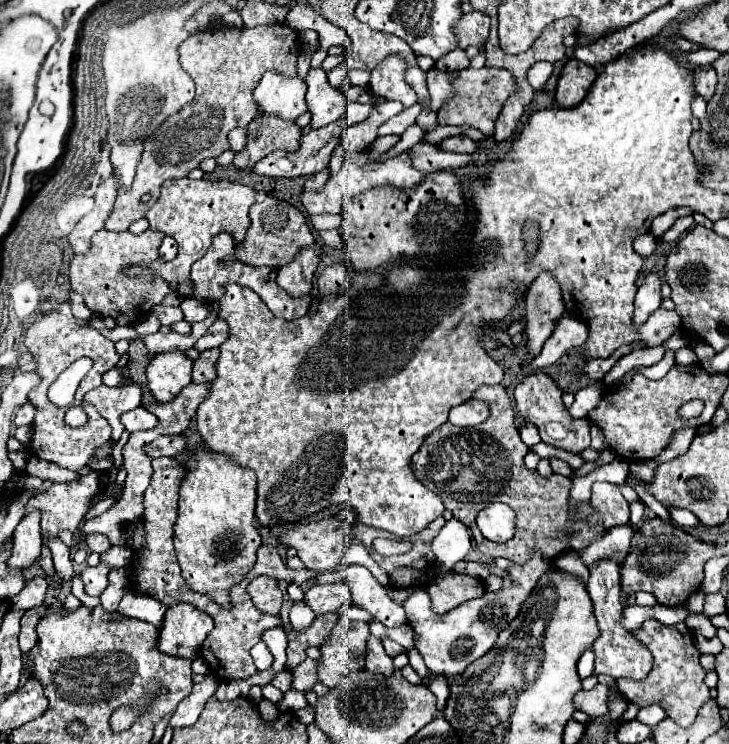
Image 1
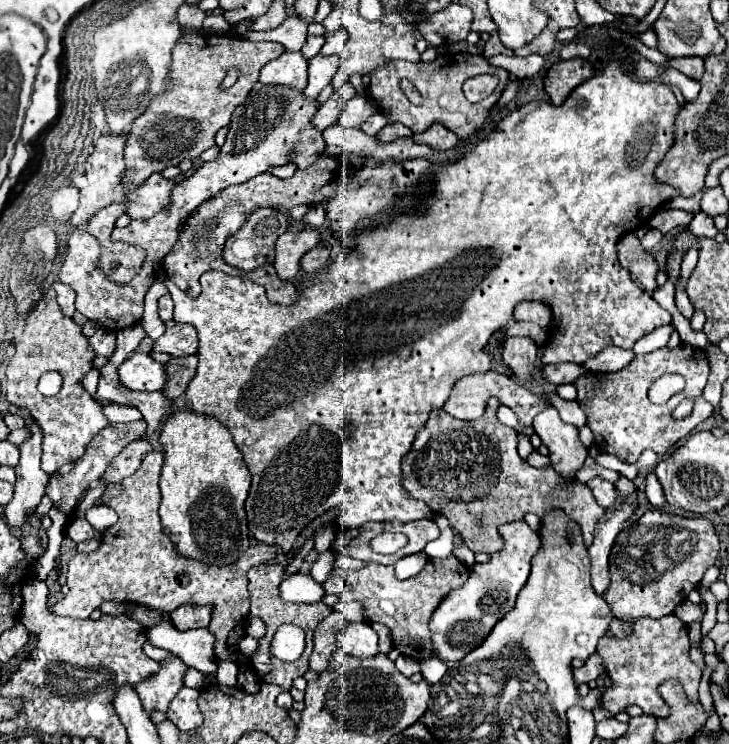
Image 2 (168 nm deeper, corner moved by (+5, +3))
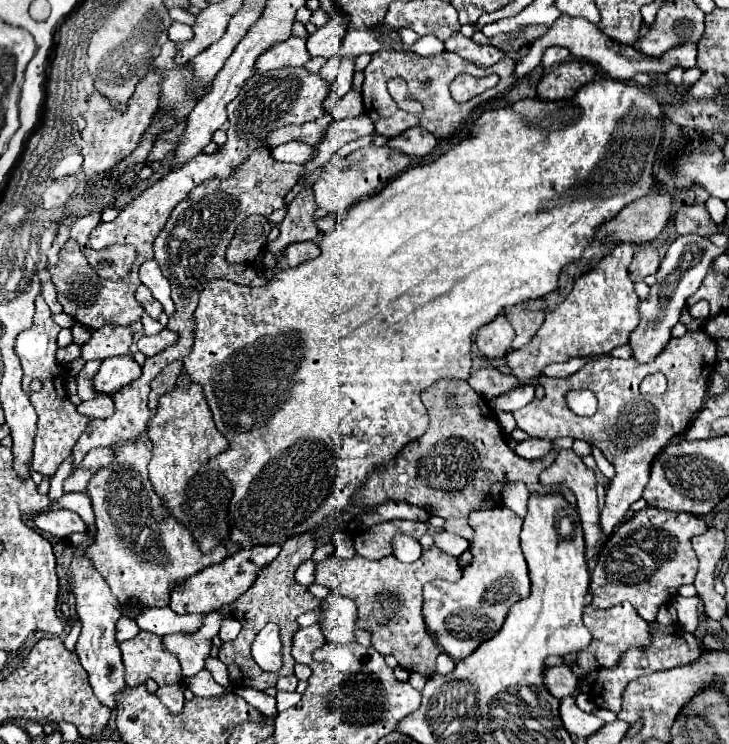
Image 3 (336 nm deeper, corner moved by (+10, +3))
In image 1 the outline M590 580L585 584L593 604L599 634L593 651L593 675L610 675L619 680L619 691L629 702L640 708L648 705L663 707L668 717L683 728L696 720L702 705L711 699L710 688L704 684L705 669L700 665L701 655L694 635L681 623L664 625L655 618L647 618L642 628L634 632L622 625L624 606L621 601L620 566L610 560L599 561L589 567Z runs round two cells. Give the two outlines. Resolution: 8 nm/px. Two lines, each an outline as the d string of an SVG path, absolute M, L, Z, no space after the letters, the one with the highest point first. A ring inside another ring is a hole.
M610 560L599 561L589 567L590 580L585 584L593 604L593 613L596 616L599 634L593 651L595 654L595 669L593 675L610 675L616 680L628 678L642 680L650 673L653 667L653 653L646 645L622 625L624 606L621 601L620 566Z
M647 618L642 628L634 630L633 634L653 653L653 667L645 679L619 679L619 691L640 708L648 705L663 707L676 724L683 728L690 727L699 709L711 699L710 688L704 684L706 671L700 665L701 653L696 648L694 635L684 622L664 625L655 618Z

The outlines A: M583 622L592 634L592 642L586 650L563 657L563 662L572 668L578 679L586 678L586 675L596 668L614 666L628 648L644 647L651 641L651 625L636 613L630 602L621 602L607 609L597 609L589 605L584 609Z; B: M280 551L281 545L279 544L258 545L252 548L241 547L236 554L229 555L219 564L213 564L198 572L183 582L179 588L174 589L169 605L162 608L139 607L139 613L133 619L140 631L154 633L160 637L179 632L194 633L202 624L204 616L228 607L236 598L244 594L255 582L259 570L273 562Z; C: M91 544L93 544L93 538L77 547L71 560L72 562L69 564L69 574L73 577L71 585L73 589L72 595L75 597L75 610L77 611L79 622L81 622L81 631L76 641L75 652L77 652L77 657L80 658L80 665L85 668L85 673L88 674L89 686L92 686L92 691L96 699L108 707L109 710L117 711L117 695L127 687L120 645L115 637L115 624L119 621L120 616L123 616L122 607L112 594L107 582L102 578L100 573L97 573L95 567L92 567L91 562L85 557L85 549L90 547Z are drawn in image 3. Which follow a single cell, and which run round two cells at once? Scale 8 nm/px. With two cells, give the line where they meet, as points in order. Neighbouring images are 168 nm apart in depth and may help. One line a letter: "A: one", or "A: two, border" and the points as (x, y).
A: one
B: two, border (168, 606), (178, 614), (199, 613), (202, 617)
C: one

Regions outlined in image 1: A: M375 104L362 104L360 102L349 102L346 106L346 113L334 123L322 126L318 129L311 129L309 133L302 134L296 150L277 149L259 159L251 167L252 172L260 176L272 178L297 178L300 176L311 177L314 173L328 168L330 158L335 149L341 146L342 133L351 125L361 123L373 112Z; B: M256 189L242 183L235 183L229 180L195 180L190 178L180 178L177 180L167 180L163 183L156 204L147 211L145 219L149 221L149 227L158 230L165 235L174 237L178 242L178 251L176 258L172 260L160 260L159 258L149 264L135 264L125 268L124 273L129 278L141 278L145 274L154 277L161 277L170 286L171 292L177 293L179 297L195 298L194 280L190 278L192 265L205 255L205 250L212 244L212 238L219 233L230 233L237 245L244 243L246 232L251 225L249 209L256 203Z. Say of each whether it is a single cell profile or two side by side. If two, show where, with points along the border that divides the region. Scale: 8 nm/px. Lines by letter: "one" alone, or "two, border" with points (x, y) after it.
A: one
B: one

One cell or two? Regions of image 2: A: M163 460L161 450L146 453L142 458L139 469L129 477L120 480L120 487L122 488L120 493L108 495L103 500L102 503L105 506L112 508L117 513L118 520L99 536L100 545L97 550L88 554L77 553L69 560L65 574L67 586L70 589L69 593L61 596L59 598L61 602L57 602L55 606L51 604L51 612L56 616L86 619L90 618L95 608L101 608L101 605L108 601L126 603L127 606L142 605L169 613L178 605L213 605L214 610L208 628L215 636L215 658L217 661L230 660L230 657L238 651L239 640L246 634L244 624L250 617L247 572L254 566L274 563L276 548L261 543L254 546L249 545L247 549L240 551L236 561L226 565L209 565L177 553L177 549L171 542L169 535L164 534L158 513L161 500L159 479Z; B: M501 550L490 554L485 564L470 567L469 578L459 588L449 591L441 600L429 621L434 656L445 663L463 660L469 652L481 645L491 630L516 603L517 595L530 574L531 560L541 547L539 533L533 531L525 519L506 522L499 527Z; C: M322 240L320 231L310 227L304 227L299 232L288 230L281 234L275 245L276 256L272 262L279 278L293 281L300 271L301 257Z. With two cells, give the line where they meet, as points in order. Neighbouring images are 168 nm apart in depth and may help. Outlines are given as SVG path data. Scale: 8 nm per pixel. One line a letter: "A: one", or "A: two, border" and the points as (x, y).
A: one
B: one
C: one

